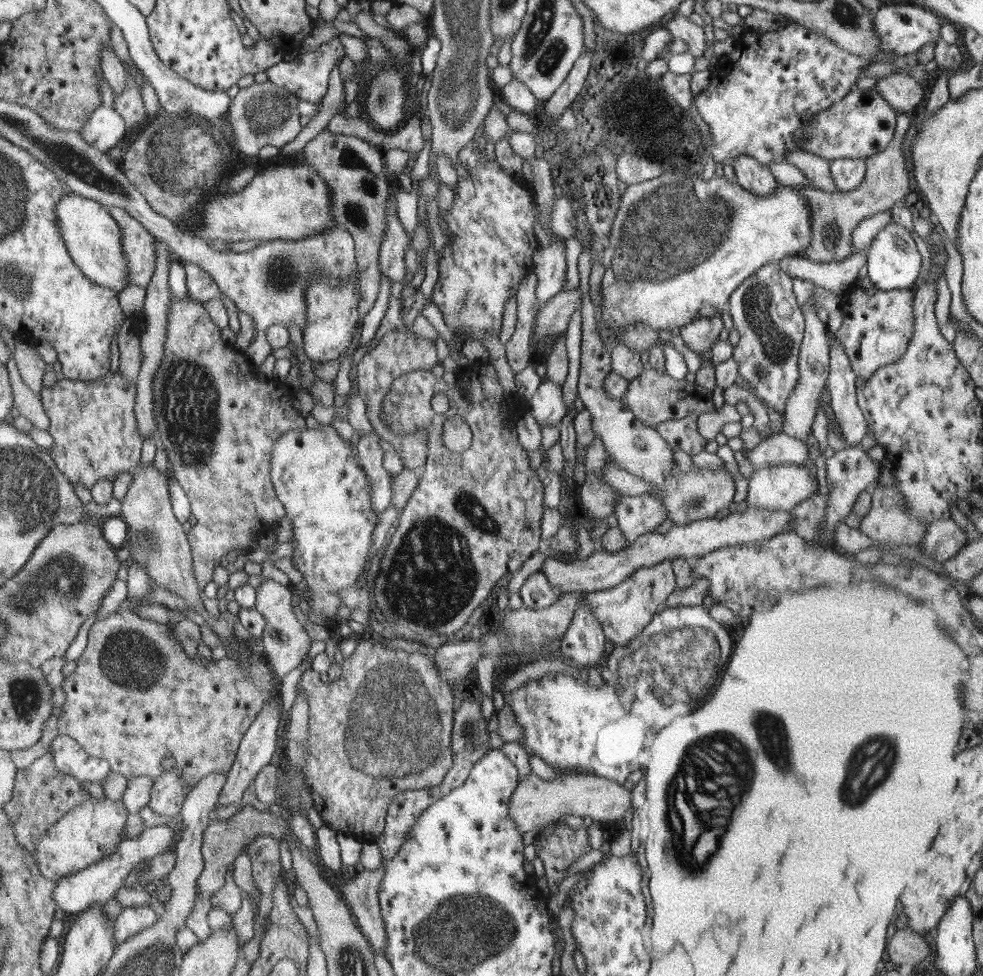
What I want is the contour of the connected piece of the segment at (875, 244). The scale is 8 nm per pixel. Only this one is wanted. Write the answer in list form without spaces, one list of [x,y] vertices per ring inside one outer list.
[[[891,223],[884,227],[866,248],[868,280],[874,289],[903,290],[915,289],[915,282],[922,268],[922,256],[916,247],[912,234],[900,224]]]

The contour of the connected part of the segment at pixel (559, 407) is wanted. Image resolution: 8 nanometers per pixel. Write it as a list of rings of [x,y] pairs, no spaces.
[[[543,379],[532,398],[527,401],[530,403],[530,412],[540,428],[558,427],[567,413],[562,397],[562,386],[555,382]]]

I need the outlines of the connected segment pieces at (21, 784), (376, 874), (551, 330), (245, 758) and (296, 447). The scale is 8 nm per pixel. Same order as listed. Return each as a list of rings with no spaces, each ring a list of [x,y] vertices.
[[[50,753],[38,758],[30,767],[18,769],[13,783],[11,799],[2,807],[12,822],[18,842],[33,858],[41,836],[47,830],[52,830],[57,825],[59,818],[65,816],[71,808],[80,806],[90,797],[89,793],[81,787],[78,778],[56,769],[54,756]]]
[[[384,862],[376,870],[360,869],[351,881],[341,879],[336,886],[341,898],[355,918],[362,934],[377,954],[385,954],[387,947],[386,925],[378,904],[378,889],[385,873]]]
[[[576,288],[561,292],[540,307],[533,329],[534,342],[538,346],[550,342],[560,333],[565,332],[570,316],[582,306],[582,290]]]
[[[277,694],[270,704],[266,704],[265,709],[263,708],[260,710],[256,716],[256,720],[249,726],[249,730],[245,733],[245,736],[242,737],[240,749],[237,752],[237,758],[234,760],[234,764],[227,774],[228,777],[221,790],[220,796],[217,797],[217,804],[211,810],[209,816],[211,822],[218,820],[216,811],[221,806],[234,804],[234,802],[240,803],[242,796],[244,796],[244,792],[248,790],[248,787],[253,787],[254,778],[260,774],[260,770],[271,762],[274,752],[277,751],[276,731],[278,730],[278,723],[280,722],[281,709],[282,704],[280,697]]]
[[[321,425],[314,429],[292,429],[277,438],[272,452],[272,481],[277,497],[286,509],[286,518],[292,522],[291,541],[294,549],[291,562],[306,580],[309,588],[307,604],[311,608],[311,615],[324,614],[329,621],[323,624],[328,626],[337,625],[334,615],[344,603],[339,592],[354,587],[367,569],[369,562],[366,562],[366,558],[370,554],[372,532],[378,524],[378,515],[371,501],[371,482],[359,465],[359,452],[352,450],[350,441],[342,439],[334,426]]]

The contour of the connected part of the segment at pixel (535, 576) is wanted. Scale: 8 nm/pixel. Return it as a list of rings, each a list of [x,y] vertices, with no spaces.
[[[533,571],[520,588],[523,606],[528,609],[543,609],[558,600],[559,593],[549,583],[542,571]]]

